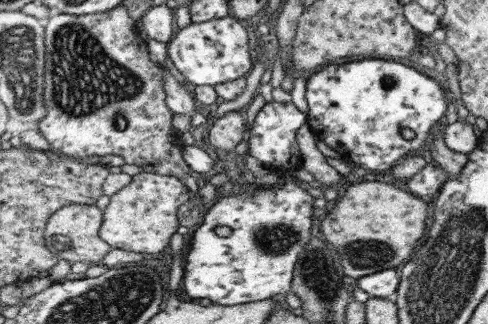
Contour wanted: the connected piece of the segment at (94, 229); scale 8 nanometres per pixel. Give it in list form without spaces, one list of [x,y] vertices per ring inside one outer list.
[[[69,204],[55,210],[46,221],[44,241],[47,250],[50,250],[58,259],[74,262],[100,262],[111,247],[99,239],[98,231],[103,222],[102,210],[95,205]]]

